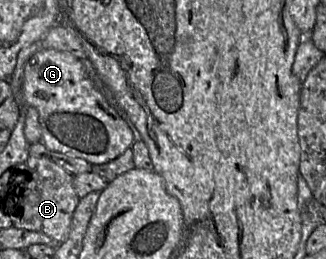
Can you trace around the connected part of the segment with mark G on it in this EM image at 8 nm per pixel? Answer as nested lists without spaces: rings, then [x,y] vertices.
[[[40,48],[32,55],[24,67],[23,100],[27,106],[37,110],[42,130],[41,143],[51,151],[99,165],[119,157],[135,141],[127,123],[89,78],[83,62],[69,52]]]

